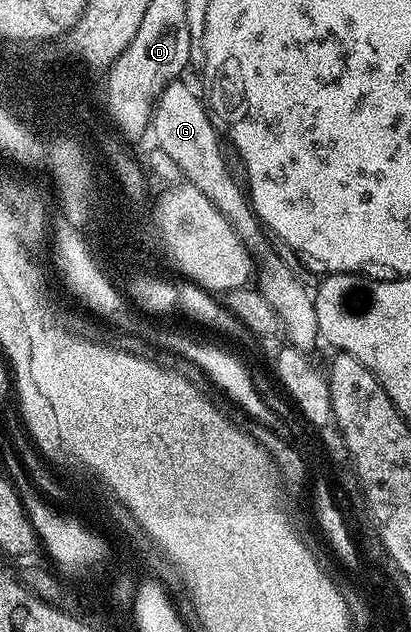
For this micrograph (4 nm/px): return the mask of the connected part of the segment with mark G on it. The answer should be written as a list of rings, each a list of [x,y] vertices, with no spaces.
[[[175,81],[169,84],[156,98],[152,111],[150,135],[156,138],[155,146],[165,151],[177,163],[183,178],[197,187],[228,219],[228,224],[238,233],[240,240],[249,248],[255,249],[260,243],[262,224],[252,210],[245,188],[232,176],[224,151],[220,148],[221,136],[205,104],[184,84]]]

